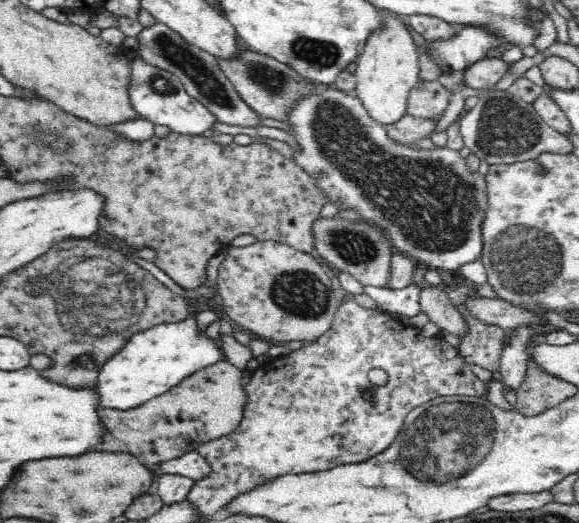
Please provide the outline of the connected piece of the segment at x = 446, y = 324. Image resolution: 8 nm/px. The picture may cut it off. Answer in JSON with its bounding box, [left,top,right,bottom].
[419,285,469,337]

